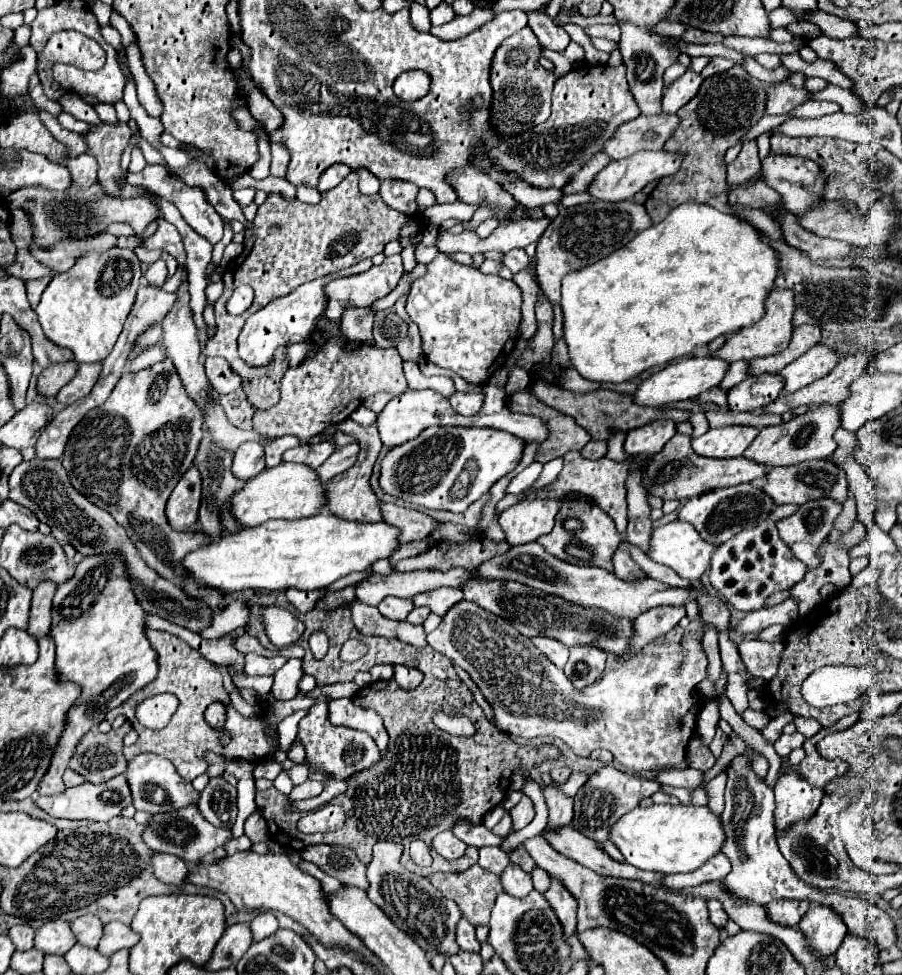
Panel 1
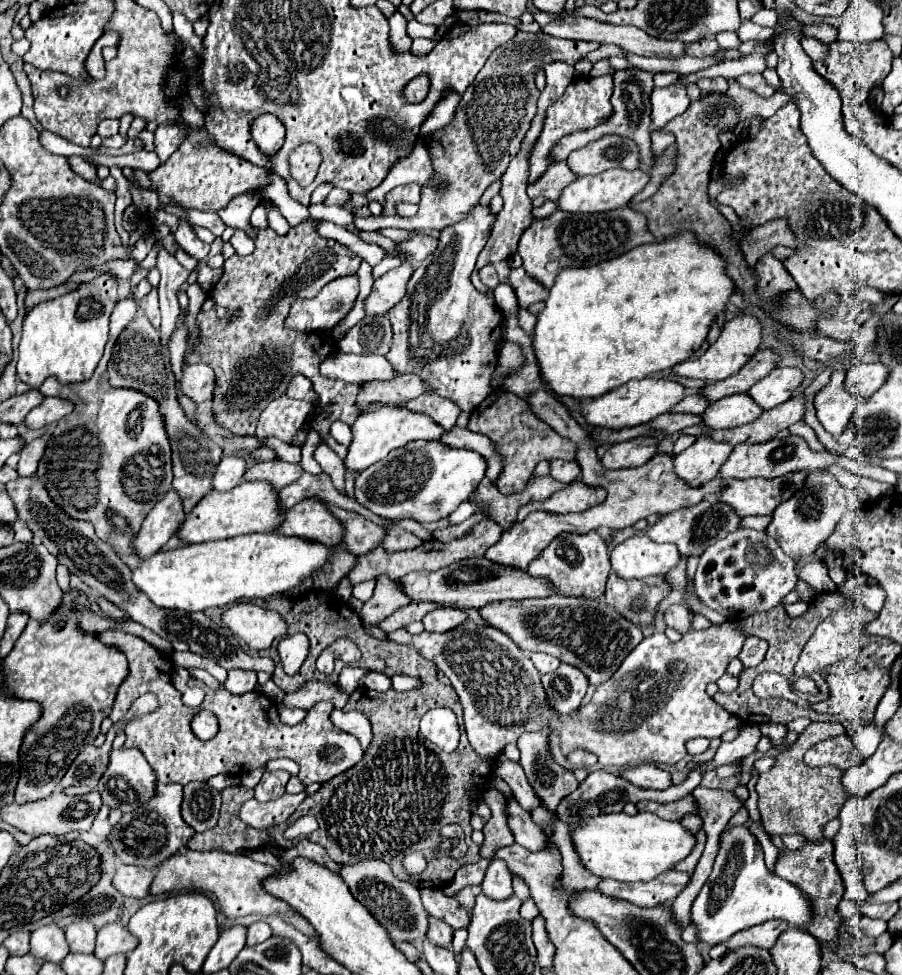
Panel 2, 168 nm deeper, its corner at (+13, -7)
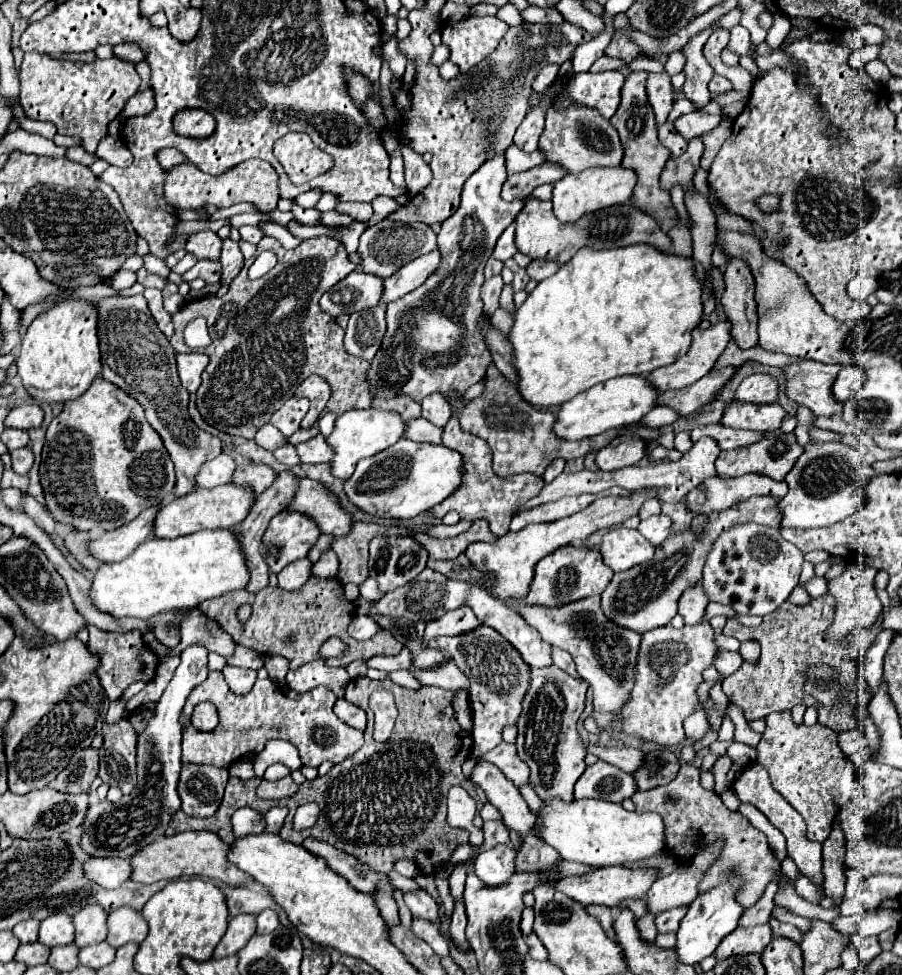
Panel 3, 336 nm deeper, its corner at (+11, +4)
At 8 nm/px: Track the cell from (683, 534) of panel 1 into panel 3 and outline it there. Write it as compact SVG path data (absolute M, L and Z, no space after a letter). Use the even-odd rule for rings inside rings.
M626 527L610 529L600 543L602 561L614 571L626 571L638 563L650 561L654 547L636 531Z

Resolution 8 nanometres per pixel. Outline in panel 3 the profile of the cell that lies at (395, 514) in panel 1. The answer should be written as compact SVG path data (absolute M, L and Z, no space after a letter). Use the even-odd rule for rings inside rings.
M298 479L298 489L286 511L308 515L320 529L320 533L342 535L350 531L354 523L352 515L342 509L338 497L322 483L312 479Z

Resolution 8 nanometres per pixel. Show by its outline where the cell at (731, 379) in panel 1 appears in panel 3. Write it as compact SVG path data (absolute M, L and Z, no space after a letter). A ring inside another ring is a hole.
M654 407L650 413L646 413L636 425L644 425L648 429L658 429L658 427L664 427L664 425L670 425L678 419L678 415L672 411L672 409L666 409L666 407Z

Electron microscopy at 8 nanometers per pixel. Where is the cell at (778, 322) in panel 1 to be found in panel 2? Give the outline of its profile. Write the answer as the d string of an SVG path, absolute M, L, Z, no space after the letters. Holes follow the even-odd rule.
M738 314L732 320L728 320L718 336L718 340L698 358L698 360L686 360L674 366L676 374L688 376L688 378L700 378L704 382L718 382L728 376L734 376L740 372L740 368L758 352L762 344L762 324L752 314Z

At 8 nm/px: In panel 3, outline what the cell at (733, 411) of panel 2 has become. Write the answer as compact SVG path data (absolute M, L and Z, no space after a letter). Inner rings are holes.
M778 403L770 405L726 405L726 413L722 423L732 429L748 429L758 431L762 435L770 435L780 429L786 411Z

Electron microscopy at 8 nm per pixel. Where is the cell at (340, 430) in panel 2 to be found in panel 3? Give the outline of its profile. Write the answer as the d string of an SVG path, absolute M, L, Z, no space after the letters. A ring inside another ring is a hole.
M326 413L326 415L320 417L318 427L320 427L320 433L322 433L324 437L330 435L330 431L334 429L334 421L336 421L336 413Z

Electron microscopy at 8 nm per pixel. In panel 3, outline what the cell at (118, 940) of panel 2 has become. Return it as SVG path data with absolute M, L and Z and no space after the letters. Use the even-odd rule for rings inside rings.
M118 907L108 917L108 943L122 947L126 943L142 943L148 935L146 919L132 907Z

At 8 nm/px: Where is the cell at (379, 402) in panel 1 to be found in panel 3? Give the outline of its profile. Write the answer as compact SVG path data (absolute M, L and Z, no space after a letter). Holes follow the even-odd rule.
M432 393L422 399L422 417L436 427L444 427L450 419L450 405L442 393Z

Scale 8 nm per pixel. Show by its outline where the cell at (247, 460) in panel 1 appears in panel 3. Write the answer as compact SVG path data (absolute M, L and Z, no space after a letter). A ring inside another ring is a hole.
M222 453L216 459L206 461L202 465L202 469L198 471L198 475L194 479L196 487L200 487L200 489L214 489L218 485L226 485L226 483L230 483L230 477L232 477L234 469L236 469L234 459L228 453Z

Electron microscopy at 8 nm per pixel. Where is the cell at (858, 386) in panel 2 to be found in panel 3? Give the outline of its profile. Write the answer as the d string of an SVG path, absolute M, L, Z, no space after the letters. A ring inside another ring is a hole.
M856 365L842 367L832 385L832 395L838 403L846 403L858 389L862 389L862 383L864 383L864 373Z

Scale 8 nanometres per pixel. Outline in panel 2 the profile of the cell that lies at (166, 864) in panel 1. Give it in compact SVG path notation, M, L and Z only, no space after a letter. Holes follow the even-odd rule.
M122 864L114 876L116 890L120 890L124 896L144 898L150 894L150 884L154 880L154 872L144 866L128 866Z

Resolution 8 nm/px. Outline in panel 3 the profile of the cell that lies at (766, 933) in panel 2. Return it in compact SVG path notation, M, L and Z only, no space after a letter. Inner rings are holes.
M756 925L756 927L738 927L728 937L722 939L720 947L714 951L716 959L728 959L734 955L746 953L762 953L762 949L772 941L770 925Z

